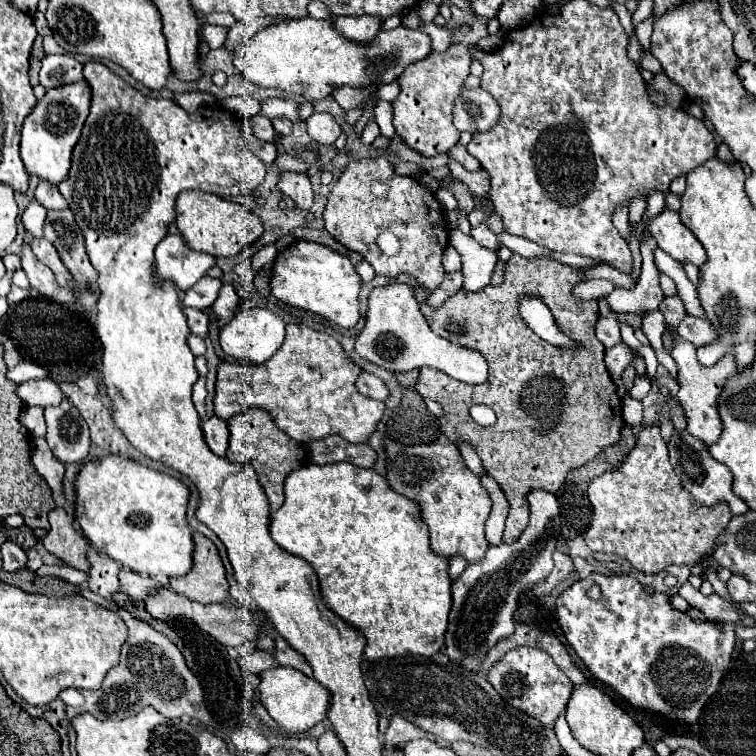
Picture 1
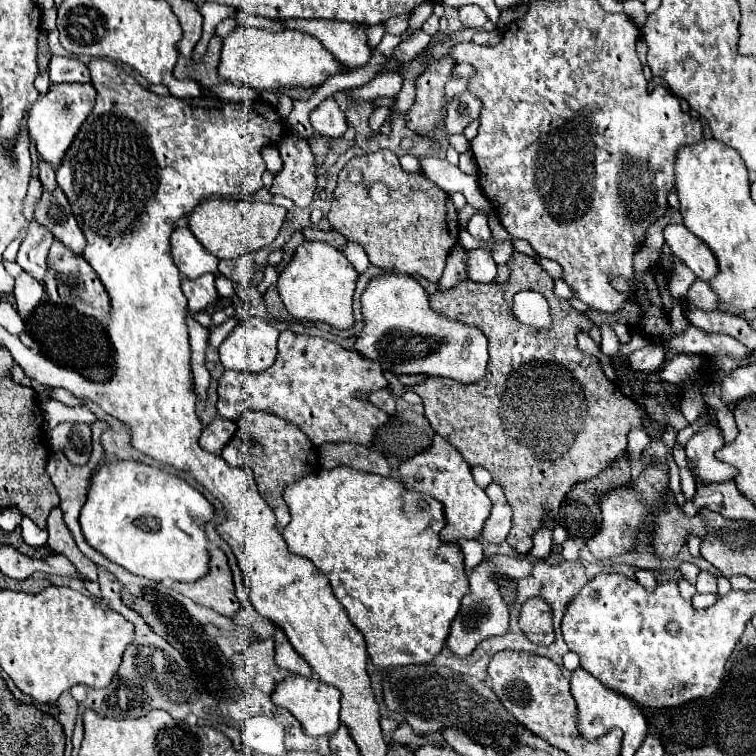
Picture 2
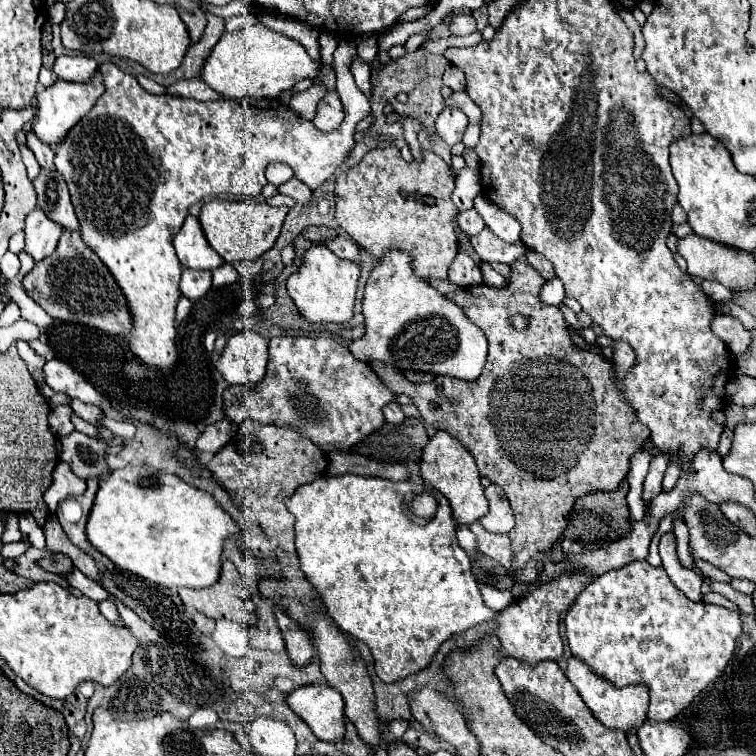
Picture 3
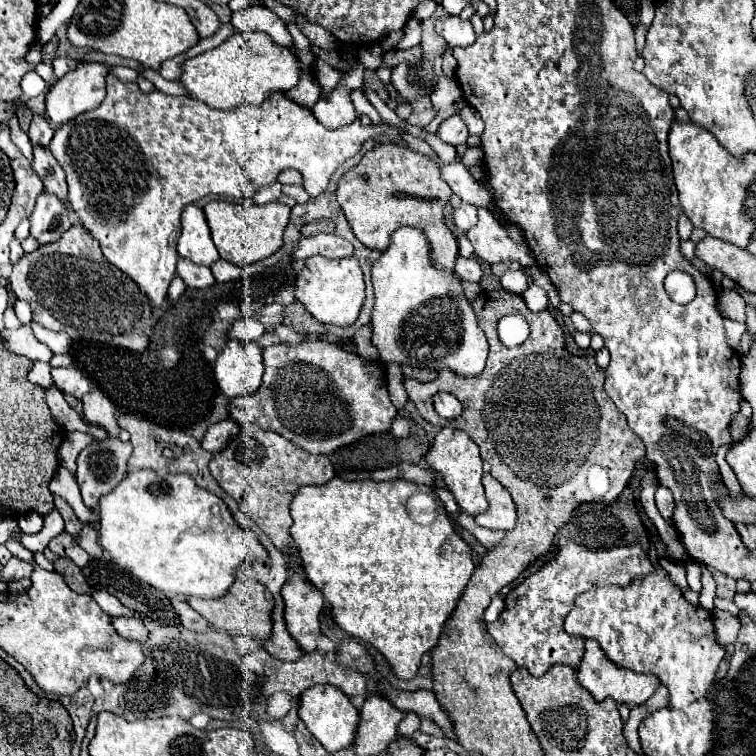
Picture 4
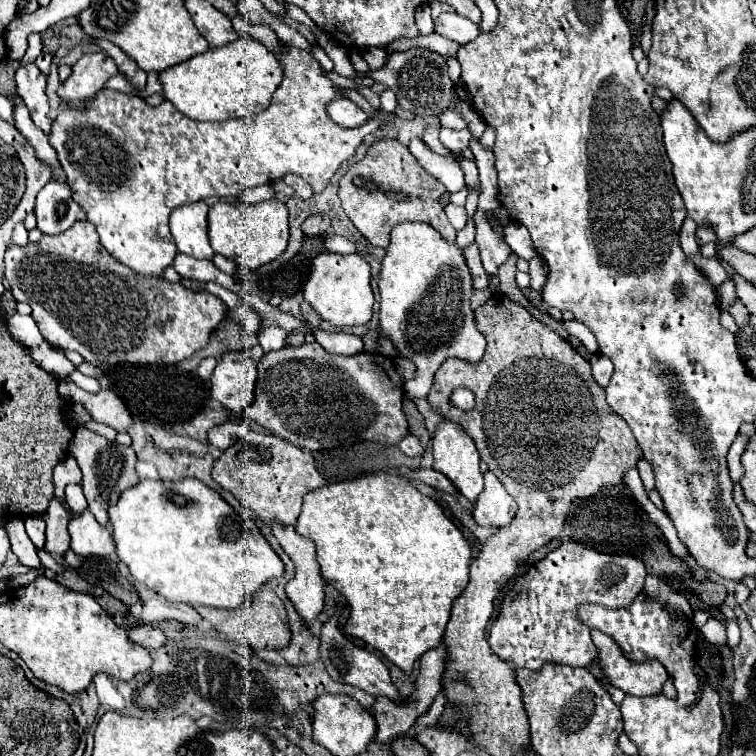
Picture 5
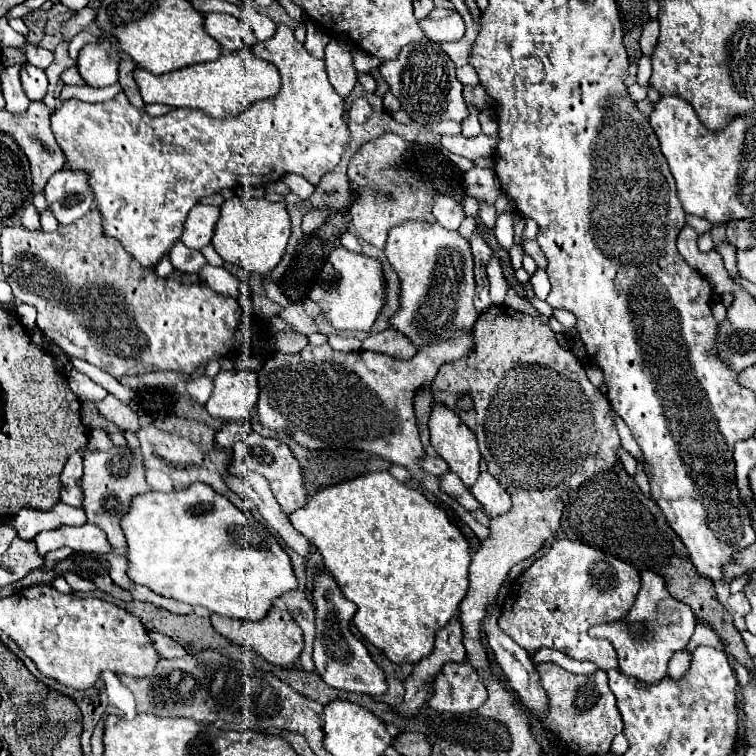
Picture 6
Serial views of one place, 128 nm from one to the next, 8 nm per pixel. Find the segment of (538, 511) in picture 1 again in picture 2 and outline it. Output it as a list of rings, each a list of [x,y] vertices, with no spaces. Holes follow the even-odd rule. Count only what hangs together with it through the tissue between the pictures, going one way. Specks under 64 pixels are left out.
[[[546,520],[544,528],[534,536],[534,548],[530,550],[532,558],[544,558],[550,554],[550,546],[552,546],[552,530],[554,524],[550,520]],[[496,556],[476,566],[472,574],[468,576],[472,592],[462,600],[460,616],[456,616],[456,620],[452,622],[452,630],[446,640],[446,646],[458,656],[468,656],[476,648],[476,644],[482,642],[484,638],[494,634],[504,634],[508,630],[508,606],[502,600],[496,578],[526,578],[530,570],[532,570],[532,564],[528,560],[514,560],[506,556]]]

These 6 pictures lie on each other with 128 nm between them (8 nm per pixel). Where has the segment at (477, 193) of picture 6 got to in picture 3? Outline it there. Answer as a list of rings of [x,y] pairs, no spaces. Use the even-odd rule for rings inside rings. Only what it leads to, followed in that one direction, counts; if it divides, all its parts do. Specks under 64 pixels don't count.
[[[338,44],[334,52],[336,90],[342,98],[346,118],[334,132],[320,132],[310,120],[292,112],[280,100],[214,100],[196,102],[188,98],[176,98],[168,94],[146,92],[132,74],[122,72],[116,64],[104,62],[100,66],[106,80],[106,92],[96,106],[76,124],[66,138],[56,146],[56,170],[64,176],[76,216],[80,220],[82,240],[100,256],[108,270],[116,276],[116,282],[126,294],[126,300],[134,314],[134,330],[126,338],[130,350],[148,366],[170,368],[176,362],[176,300],[180,298],[180,260],[174,252],[172,240],[182,228],[188,208],[212,194],[232,194],[254,198],[268,184],[266,166],[272,162],[288,164],[296,178],[310,190],[320,188],[338,166],[348,160],[348,154],[356,146],[356,124],[370,114],[370,102],[354,84],[350,72],[350,56],[356,56],[354,44]]]

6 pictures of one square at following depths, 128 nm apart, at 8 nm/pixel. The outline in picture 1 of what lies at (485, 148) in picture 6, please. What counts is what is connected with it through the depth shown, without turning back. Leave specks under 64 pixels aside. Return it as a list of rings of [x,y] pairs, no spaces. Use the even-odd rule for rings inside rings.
[[[482,88],[462,90],[454,102],[454,126],[464,132],[488,130],[498,120],[496,100]]]

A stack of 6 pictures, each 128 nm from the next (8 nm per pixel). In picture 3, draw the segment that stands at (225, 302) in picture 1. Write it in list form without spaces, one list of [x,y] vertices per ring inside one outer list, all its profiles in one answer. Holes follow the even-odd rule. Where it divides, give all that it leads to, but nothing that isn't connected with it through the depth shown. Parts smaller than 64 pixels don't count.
[[[222,264],[220,268],[212,270],[212,278],[214,278],[214,286],[228,286],[238,280],[238,272],[232,264]]]

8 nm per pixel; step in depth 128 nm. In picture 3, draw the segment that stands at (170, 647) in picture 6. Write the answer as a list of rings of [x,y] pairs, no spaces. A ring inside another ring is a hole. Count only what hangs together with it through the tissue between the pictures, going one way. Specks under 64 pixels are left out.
[[[112,600],[100,602],[100,612],[102,612],[112,624],[116,624],[116,626],[124,626],[124,622],[120,620],[120,614],[118,614],[118,610],[116,610],[116,606],[114,606]]]

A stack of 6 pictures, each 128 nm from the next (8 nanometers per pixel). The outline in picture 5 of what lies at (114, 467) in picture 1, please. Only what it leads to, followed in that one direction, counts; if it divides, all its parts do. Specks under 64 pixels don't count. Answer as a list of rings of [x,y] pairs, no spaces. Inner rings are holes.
[[[184,478],[182,482],[142,480],[136,488],[120,494],[118,504],[108,508],[108,516],[118,558],[128,566],[132,578],[170,602],[234,610],[246,606],[264,584],[284,576],[284,562],[272,550],[260,528],[252,520],[236,514],[216,490],[204,482],[194,482],[194,478]]]

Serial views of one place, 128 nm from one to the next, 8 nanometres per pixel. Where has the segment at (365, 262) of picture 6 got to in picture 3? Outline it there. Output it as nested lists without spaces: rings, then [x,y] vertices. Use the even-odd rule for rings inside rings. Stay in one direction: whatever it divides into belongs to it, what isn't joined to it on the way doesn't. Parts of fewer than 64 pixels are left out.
[[[312,244],[312,248],[304,256],[300,270],[286,280],[286,288],[288,288],[290,298],[296,304],[298,312],[308,322],[346,324],[352,318],[358,278],[360,278],[360,266],[356,262],[338,258],[322,244]]]

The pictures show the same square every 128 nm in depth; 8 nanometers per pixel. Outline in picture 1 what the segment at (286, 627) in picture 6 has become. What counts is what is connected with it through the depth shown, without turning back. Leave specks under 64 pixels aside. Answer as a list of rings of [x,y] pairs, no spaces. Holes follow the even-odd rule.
[[[194,534],[194,568],[188,576],[170,578],[170,588],[200,604],[226,604],[230,600],[226,570],[218,548],[204,534]]]

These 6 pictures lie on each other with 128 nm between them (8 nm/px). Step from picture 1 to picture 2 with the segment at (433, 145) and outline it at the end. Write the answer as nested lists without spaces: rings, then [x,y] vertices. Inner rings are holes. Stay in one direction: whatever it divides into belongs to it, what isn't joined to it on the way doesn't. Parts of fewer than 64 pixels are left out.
[[[444,56],[440,62],[430,64],[416,78],[416,100],[406,114],[406,124],[418,134],[432,134],[436,122],[444,118],[446,96],[444,86],[450,80],[450,70],[454,62]],[[452,134],[452,136],[448,136],[448,140],[450,140],[450,146],[460,154],[470,150],[470,142],[464,138],[464,134]]]

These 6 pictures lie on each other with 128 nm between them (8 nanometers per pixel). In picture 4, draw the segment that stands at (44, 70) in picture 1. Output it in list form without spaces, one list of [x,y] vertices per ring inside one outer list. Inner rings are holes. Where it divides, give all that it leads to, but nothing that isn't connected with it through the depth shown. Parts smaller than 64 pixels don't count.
[[[60,56],[60,58],[56,58],[54,62],[52,62],[52,66],[54,66],[54,74],[60,78],[60,76],[64,76],[66,72],[70,72],[72,68],[76,68],[76,64],[78,64],[78,60],[74,60],[74,58],[64,58],[64,56]]]

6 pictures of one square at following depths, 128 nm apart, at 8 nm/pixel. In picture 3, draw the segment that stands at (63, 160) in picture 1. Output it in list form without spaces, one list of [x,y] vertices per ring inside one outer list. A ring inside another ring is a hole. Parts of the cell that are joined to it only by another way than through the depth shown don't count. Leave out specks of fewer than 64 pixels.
[[[100,70],[94,72],[94,76],[88,82],[66,82],[66,80],[56,80],[52,86],[48,86],[42,94],[38,94],[38,114],[36,114],[36,124],[34,124],[34,132],[36,136],[40,136],[40,140],[44,140],[46,144],[50,144],[52,148],[64,140],[64,136],[68,134],[68,130],[82,118],[86,116],[92,106],[96,104],[96,100],[104,94],[104,82],[102,82],[102,74]]]

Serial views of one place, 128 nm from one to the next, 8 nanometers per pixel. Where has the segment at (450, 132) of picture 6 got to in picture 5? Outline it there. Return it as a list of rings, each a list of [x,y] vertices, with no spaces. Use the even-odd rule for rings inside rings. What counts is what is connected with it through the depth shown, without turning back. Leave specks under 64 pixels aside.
[[[444,112],[440,116],[440,126],[452,128],[452,130],[462,130],[462,128],[466,128],[466,122],[460,116],[456,116],[456,112]]]

